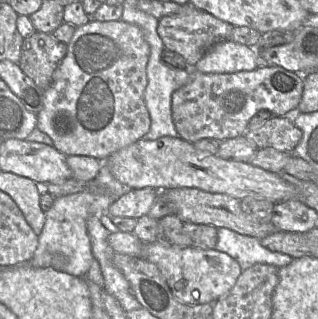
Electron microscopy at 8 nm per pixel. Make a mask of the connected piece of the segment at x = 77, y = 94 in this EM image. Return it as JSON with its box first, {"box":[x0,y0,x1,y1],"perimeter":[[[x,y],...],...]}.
{"box":[36,19,151,162],"perimeter":[[[90,19],[88,23],[76,27],[74,34],[67,44],[67,53],[54,72],[51,85],[44,90],[44,106],[37,115],[36,128],[46,133],[53,142],[53,147],[65,156],[90,156],[104,162],[110,155],[142,139],[149,131],[151,118],[144,101],[144,92],[148,84],[146,67],[150,56],[150,47],[141,29],[123,20],[96,21]]]}

